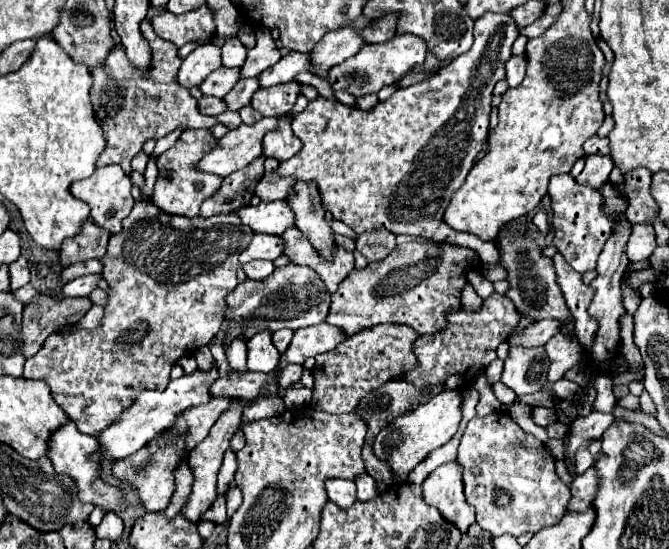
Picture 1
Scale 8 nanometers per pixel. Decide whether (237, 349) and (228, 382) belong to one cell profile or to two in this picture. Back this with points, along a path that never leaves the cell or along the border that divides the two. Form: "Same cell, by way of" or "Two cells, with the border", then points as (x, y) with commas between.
Two cells, with the border (224, 347), (228, 366), (230, 366), (230, 368), (237, 373), (244, 373), (248, 371)

